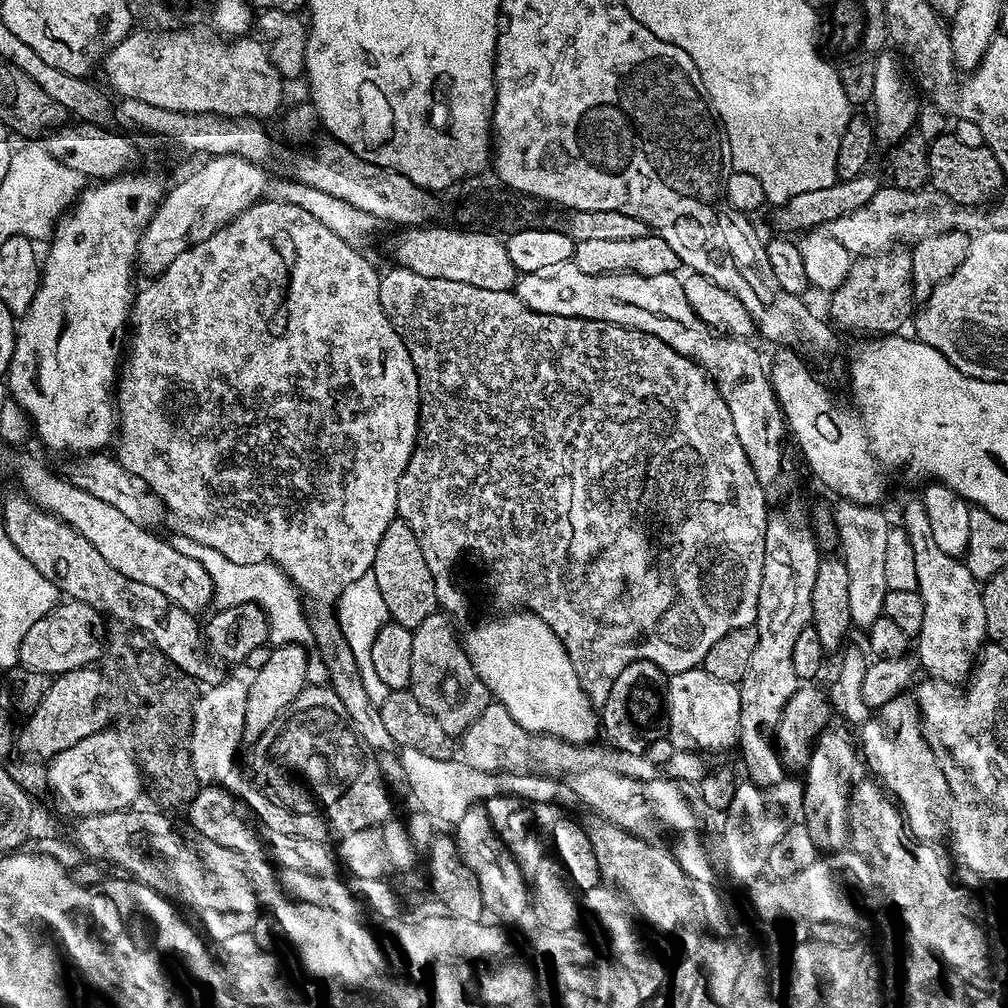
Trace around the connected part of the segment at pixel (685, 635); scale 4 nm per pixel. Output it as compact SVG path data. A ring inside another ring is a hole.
M392 266L392 269L390 269L390 270L389 270L389 272L388 272L388 273L387 273L387 272L386 272L386 271L385 271L385 272L384 272L384 273L383 273L383 275L381 275L381 278L380 278L380 301L381 301L381 302L382 302L382 310L383 310L383 311L384 311L384 313L385 313L385 314L386 314L386 318L390 318L390 322L391 322L391 323L392 323L392 325L393 325L393 326L394 326L394 330L395 330L395 331L396 331L396 333L398 333L398 335L399 335L399 336L400 336L400 337L401 337L401 338L402 338L402 342L403 342L403 343L404 343L404 345L405 345L405 346L406 346L406 350L410 350L410 358L411 358L411 359L412 359L412 361L413 361L413 362L414 362L414 366L415 366L415 367L416 367L416 373L417 373L417 374L418 374L418 382L419 382L419 383L420 383L420 435L419 435L419 437L418 437L418 443L417 443L417 446L416 446L416 449L415 449L415 450L414 450L414 451L413 451L413 452L412 452L412 457L411 457L411 458L410 458L410 462L409 462L409 463L408 463L408 465L407 465L407 466L406 466L406 470L405 470L405 471L404 471L404 473L403 473L403 474L402 474L402 478L401 478L401 479L400 479L400 485L398 485L398 502L397 502L397 503L396 503L396 515L397 515L397 517L399 517L399 519L401 519L401 520L404 520L404 521L405 521L405 522L407 522L407 524L408 524L408 525L409 525L409 526L410 526L410 530L414 530L414 531L415 531L415 532L416 532L416 537L417 537L417 538L418 538L418 542L419 542L419 543L420 543L420 545L421 545L421 546L422 546L422 554L426 554L426 562L427 562L427 563L428 563L428 565L429 565L429 566L430 566L430 570L431 570L431 571L432 571L432 572L433 572L433 573L434 573L434 574L436 574L436 573L438 573L438 574L436 574L436 575L434 575L434 586L435 586L435 587L436 587L436 603L437 603L437 605L439 605L439 607L440 607L440 608L441 608L441 609L443 609L443 611L444 611L444 612L445 612L445 613L447 613L447 615L448 615L448 616L449 616L449 617L452 617L452 618L455 618L455 616L464 616L464 615L466 615L466 614L467 614L467 612L468 612L468 596L467 596L467 594L466 594L466 593L464 593L464 592L468 592L468 591L470 591L470 590L471 590L471 588L472 588L472 576L473 576L473 578L474 578L474 580L475 580L475 582L476 582L476 584L477 584L477 586L478 586L478 587L479 587L479 588L480 588L480 590L481 590L481 591L482 591L482 592L483 592L483 594L484 594L484 596L485 596L485 597L488 597L488 598L490 598L490 600L491 600L491 603L492 603L492 604L493 604L493 605L496 605L496 606L498 606L498 592L496 592L496 590L494 590L494 586L492 586L492 584L490 584L490 580L488 580L488 578L486 578L486 574L484 574L484 564L488 564L488 568L492 568L492 580L496 580L496 588L500 588L500 596L504 596L504 606L512 606L512 596L508 596L508 592L504 592L504 584L500 584L500 572L496 572L496 564L492 564L492 560L488 560L488 556L484 556L484 552L480 552L480 548L476 548L476 544L464 544L464 549L459 549L459 550L452 550L452 544L444 544L444 528L438 528L438 496L442 496L442 492L444 492L444 502L446 502L446 500L448 500L448 496L450 496L450 492L452 492L452 490L450 490L450 482L452 482L452 480L456 480L456 484L460 484L460 476L472 476L472 474L468 474L468 472L470 472L470 468L472 468L472 466L476 466L476 464L480 464L480 466L482 466L482 464L498 464L498 462L522 462L522 464L524 464L524 462L526 462L526 464L524 464L524 468L522 468L522 470L526 470L526 500L534 500L534 504L538 504L538 508L544 508L544 510L546 510L546 508L548 508L548 510L550 510L550 512L548 512L548 514L552 514L552 518L554 518L554 516L558 516L558 514L574 514L574 512L576 512L576 514L586 514L586 518L588 518L588 516L590 516L590 520L600 520L600 522L598 522L598 524L600 524L600 526L602 526L602 524L610 524L610 526L612 526L612 524L614 524L614 520L620 520L620 522L624 522L624 534L622 534L622 536L618 536L618 538L620 538L620 540L618 540L618 544L616 544L616 542L612 542L612 544L610 544L610 546L608 546L608 548L604 548L604 557L603 557L603 556L596 556L596 560L602 560L602 580L604 580L604 590L606 590L606 594L604 594L604 600L606 600L606 602L608 602L608 604L600 604L600 602L598 602L598 604L531 604L531 605L530 605L530 606L529 606L529 607L528 607L528 608L527 608L527 611L530 611L530 612L533 612L533 614L535 614L535 615L536 615L536 616L537 616L537 615L538 615L538 614L539 614L539 613L540 613L540 612L548 612L548 616L552 616L552 622L551 622L551 624L549 624L549 626L551 626L551 627L552 627L552 629L553 629L553 630L554 630L554 634L558 634L558 638L559 638L559 639L560 639L560 641L562 641L562 642L563 642L563 643L564 643L564 645L565 645L565 646L566 646L566 650L567 650L567 651L568 651L568 652L569 652L569 654L571 654L571 655L572 655L572 661L574 661L574 662L575 662L575 664L576 664L576 673L577 673L577 674L578 674L578 678L579 678L579 679L580 679L580 685L582 685L582 687L583 687L583 688L584 688L584 692L585 692L585 694L587 694L587 695L588 695L588 698L589 698L589 700L591 700L591 701L592 701L592 703L593 703L593 705L596 705L596 706L602 706L602 705L604 705L604 703L605 703L605 702L606 702L606 698L607 698L607 697L608 697L608 695L609 695L609 694L610 694L610 686L614 686L614 678L618 678L618 674L622 674L622 670L623 670L623 669L624 669L624 668L625 668L625 666L627 666L627 664L629 664L629 663L630 663L630 662L634 662L634 661L635 661L635 660L649 660L649 661L650 661L650 662L654 662L654 663L655 663L655 664L656 664L656 665L658 665L658 666L659 666L659 667L660 667L660 668L661 668L661 669L662 669L662 671L663 671L663 672L665 672L665 674L671 674L671 673L674 673L674 672L685 672L685 671L686 671L686 670L690 670L690 669L691 669L691 668L697 668L697 667L699 667L699 666L700 666L700 665L701 665L701 664L702 664L702 663L703 663L703 662L704 662L704 660L705 660L705 656L706 656L706 653L707 653L707 651L709 651L709 650L710 650L710 649L711 649L711 647L712 647L712 646L714 646L714 643L715 643L715 642L718 642L718 641L719 641L719 639L721 639L721 638L722 638L722 637L723 637L723 635L725 635L725 634L728 634L728 633L729 633L729 632L730 632L730 631L731 631L731 630L734 630L734 629L742 629L742 628L746 628L746 627L751 627L751 626L752 626L752 625L753 625L753 624L754 624L754 623L755 623L755 621L756 621L756 616L757 616L757 608L758 608L758 590L762 590L762 566L763 566L763 565L764 565L764 539L765 539L765 538L766 538L766 526L767 526L767 525L768 525L768 518L769 518L769 515L770 515L770 507L769 507L769 508L768 508L768 500L767 500L767 498L769 498L769 497L768 497L768 496L767 496L767 495L766 495L766 492L765 492L765 491L764 491L764 489L763 489L763 488L762 488L762 486L761 486L761 485L760 485L760 484L759 484L759 482L758 482L758 478L756 478L756 477L755 477L755 474L754 474L754 469L753 469L753 467L752 467L752 465L751 465L751 464L750 464L750 460L749 460L749 459L748 459L748 458L747 458L747 456L746 456L746 451L744 451L744 449L743 449L743 448L742 448L742 444L741 444L741 442L739 442L739 440L738 440L738 435L737 435L737 431L736 431L736 430L734 430L734 419L732 419L732 417L731 417L731 414L730 414L730 410L728 410L728 409L727 409L727 404L726 404L726 402L724 402L724 401L723 401L723 398L722 398L722 394L720 394L720 393L719 393L719 390L718 390L718 389L717 389L717 388L716 388L716 384L715 384L715 382L713 382L713 380L712 380L712 379L711 379L711 377L709 377L709 376L708 376L708 374L707 374L707 373L706 373L706 371L705 371L705 370L703 370L703 368L701 368L701 367L700 367L700 366L699 366L699 365L698 365L698 364L697 364L697 363L696 363L696 362L695 362L695 361L693 361L693 360L692 360L692 359L691 359L691 358L690 358L690 357L684 357L684 356L683 356L683 355L682 355L682 354L680 354L680 353L678 353L678 351L676 351L676 350L674 350L674 349L671 349L671 348L670 348L670 346L668 346L668 345L667 345L667 344L666 344L666 342L664 342L664 341L662 341L662 340L660 340L660 339L659 339L659 338L657 338L657 337L654 337L654 336L652 336L652 335L651 335L651 334L650 334L650 333L644 333L644 332L639 332L639 331L638 331L638 330L636 330L636 329L634 329L634 328L623 328L623 326L621 326L621 325L614 325L614 324L608 324L608 323L606 323L606 321L604 321L604 320L583 320L583 319L582 319L582 318L580 318L580 317L560 317L560 316L555 316L555 315L554 315L554 314L542 314L542 313L541 313L541 312L536 312L536 313L534 313L534 314L533 314L533 316L528 316L528 307L527 307L527 306L525 306L525 305L524 305L524 302L523 302L523 299L521 299L521 297L520 297L520 296L519 296L519 295L517 295L517 293L516 293L516 292L515 292L515 291L512 291L512 290L511 290L511 291L500 291L500 290L498 290L498 289L486 289L486 288L479 288L479 287L478 287L478 286L474 286L474 285L467 285L467 284L465 284L465 283L464 283L464 282L450 282L450 281L446 281L446 280L445 280L445 279L441 279L441 278L424 278L424 277L420 277L420 276L419 276L419 275L418 275L418 274L416 274L416 273L414 273L414 271L413 271L413 270L410 270L410 269L406 269L406 268L402 268L402 267L399 267L399 266ZM460 462L468 462L468 464L472 464L472 466L468 466L468 470L462 470L462 472L460 472ZM444 560L448 560L448 561L450 561L450 562L449 562L449 564L448 564L448 568L449 568L449 569L446 569L446 568L444 568L444 569L442 569L442 570L441 570L441 572L440 572L440 567L442 567L442 566L443 566L443 564L444 564Z

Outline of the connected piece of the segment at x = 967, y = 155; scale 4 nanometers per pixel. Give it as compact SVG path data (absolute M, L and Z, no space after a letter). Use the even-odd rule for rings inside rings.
M945 134L934 138L928 145L931 187L958 204L983 205L991 201L1006 184L1006 174L1000 169L998 158L983 143L975 143L967 144L956 136Z

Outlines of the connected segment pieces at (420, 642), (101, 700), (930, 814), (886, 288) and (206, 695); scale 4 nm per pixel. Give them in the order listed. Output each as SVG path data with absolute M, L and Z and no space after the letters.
M437 610L412 629L414 655L410 658L410 691L418 702L442 725L442 730L459 738L490 703L490 693L478 678L470 658L464 653L461 637L451 628L449 617Z
M94 666L59 673L48 685L42 702L27 715L26 724L19 727L17 749L23 755L49 760L69 749L82 738L105 731L111 724L110 682L101 669Z
M907 695L895 696L886 706L864 721L859 729L862 760L872 767L871 775L896 801L909 832L921 842L936 842L946 832L946 801L949 799L948 777L936 761L933 745L929 744L918 719L918 709Z
M893 246L883 252L864 254L853 259L846 282L831 293L829 300L832 301L828 304L827 315L833 325L849 324L852 328L865 328L868 334L899 333L903 329L900 327L907 320L909 323L914 312L911 251L904 246Z
M225 678L218 684L205 687L196 697L194 714L192 715L192 737L190 738L190 754L192 755L192 769L197 780L204 786L220 786L224 779L232 772L236 764L236 751L240 743L245 743L244 727L246 726L246 698L248 684L245 681Z

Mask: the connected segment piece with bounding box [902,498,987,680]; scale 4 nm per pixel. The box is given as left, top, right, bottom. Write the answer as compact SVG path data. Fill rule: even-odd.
M912 498L905 506L902 527L908 535L910 546L913 547L917 586L924 604L922 628L916 637L916 652L921 664L929 670L927 673L939 680L942 677L942 668L948 668L948 624L956 624L956 630L970 630L976 640L983 634L982 630L987 630L982 584L974 578L974 574L970 574L963 559L944 554L938 548L934 542L934 534L930 534L930 518L926 518L924 503L920 499ZM964 608L966 614L970 612L972 616L964 618Z

